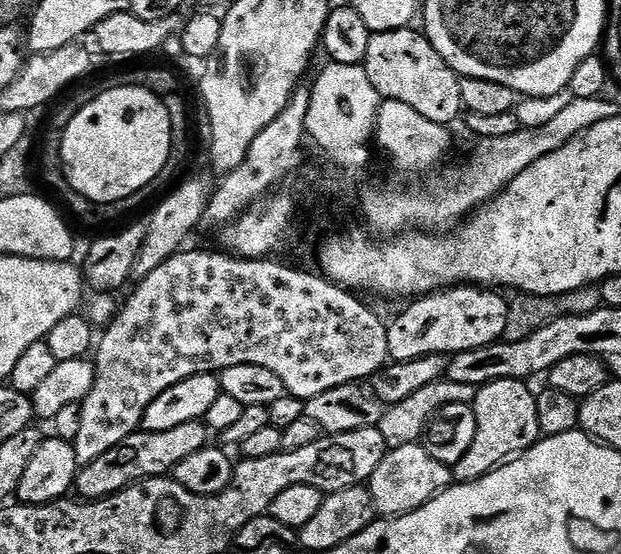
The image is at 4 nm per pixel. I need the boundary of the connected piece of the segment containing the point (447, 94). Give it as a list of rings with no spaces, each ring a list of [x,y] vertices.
[[[414,27],[388,31],[387,33],[373,34],[368,43],[368,55],[364,62],[368,71],[368,80],[372,87],[376,87],[378,96],[386,101],[399,101],[405,103],[412,111],[416,111],[418,117],[432,119],[437,125],[453,126],[453,121],[463,116],[464,110],[460,99],[460,78],[454,70],[444,63],[444,59],[432,47],[425,32],[414,30]]]

